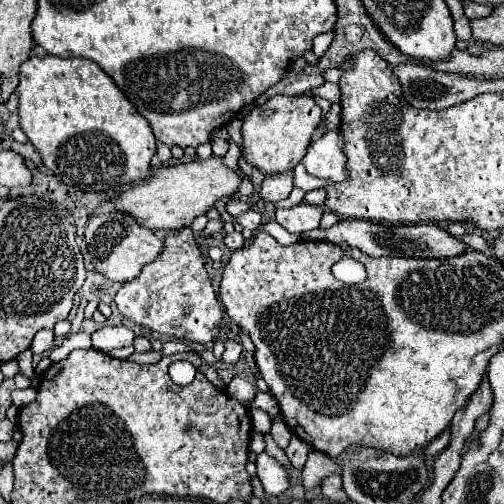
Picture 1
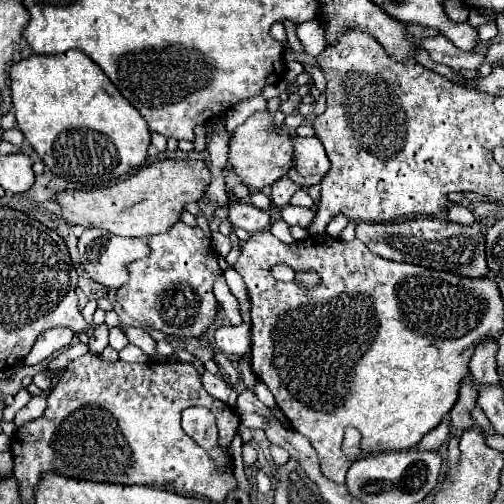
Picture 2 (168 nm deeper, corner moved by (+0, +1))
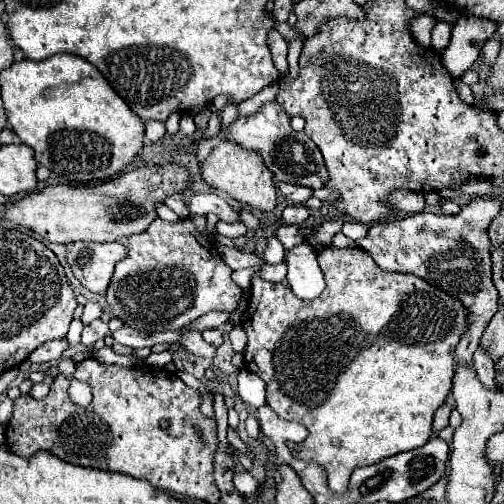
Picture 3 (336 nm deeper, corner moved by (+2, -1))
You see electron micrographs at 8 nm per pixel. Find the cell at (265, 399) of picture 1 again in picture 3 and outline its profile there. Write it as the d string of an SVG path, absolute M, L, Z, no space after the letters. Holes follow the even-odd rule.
M242 368L240 374L238 374L238 394L240 394L242 402L252 406L252 408L260 408L260 406L266 404L264 382L246 368Z

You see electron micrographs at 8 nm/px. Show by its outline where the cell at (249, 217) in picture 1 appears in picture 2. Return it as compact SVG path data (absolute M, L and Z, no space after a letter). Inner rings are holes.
M232 202L228 206L228 216L234 228L244 228L250 234L256 234L270 226L270 214L248 202Z

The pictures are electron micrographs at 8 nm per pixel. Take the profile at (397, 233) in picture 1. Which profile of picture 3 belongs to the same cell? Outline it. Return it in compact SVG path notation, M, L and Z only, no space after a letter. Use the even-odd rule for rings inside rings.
M476 198L468 206L464 206L456 216L444 216L444 214L430 214L430 212L418 212L414 216L394 220L394 222L378 222L368 228L368 234L360 240L356 240L356 246L362 248L370 258L384 270L392 272L408 272L424 278L426 282L450 292L454 298L462 300L466 308L470 308L470 324L472 328L468 330L468 336L464 336L456 348L456 362L466 364L468 368L474 366L474 352L480 346L480 336L498 310L498 292L492 284L492 262L490 262L490 240L488 240L488 226L490 222L498 216L502 208L500 198Z

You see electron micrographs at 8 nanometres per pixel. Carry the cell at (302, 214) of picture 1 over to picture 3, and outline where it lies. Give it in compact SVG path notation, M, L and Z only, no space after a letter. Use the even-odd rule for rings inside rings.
M296 204L296 206L286 206L282 210L282 220L284 224L304 224L310 218L310 210L304 204Z

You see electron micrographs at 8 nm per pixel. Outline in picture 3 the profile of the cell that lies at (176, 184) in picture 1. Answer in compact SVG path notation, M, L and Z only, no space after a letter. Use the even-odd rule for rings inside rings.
M164 164L164 166L142 166L136 170L130 170L114 180L108 180L104 184L96 186L48 186L42 192L32 192L24 196L22 200L10 204L4 208L2 216L14 224L26 226L38 234L42 234L50 242L60 242L60 244L70 244L78 240L88 240L88 242L124 242L124 238L130 238L132 234L142 234L150 222L156 218L156 208L166 200L166 196L178 194L188 190L192 184L192 174L178 164Z

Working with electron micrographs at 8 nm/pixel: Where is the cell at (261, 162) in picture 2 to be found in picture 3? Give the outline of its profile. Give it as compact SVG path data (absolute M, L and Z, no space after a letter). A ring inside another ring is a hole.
M222 140L218 148L212 150L212 154L202 162L202 178L216 190L226 192L228 196L236 198L242 204L248 204L256 210L274 210L276 206L276 186L274 186L274 174L264 164L262 156L254 150L246 150L236 142Z

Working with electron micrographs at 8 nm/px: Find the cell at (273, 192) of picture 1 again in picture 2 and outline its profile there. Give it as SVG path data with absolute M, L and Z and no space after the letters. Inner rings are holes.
M284 176L284 178L280 178L278 182L274 182L272 184L272 188L270 188L270 198L272 198L272 202L276 204L276 206L286 206L288 202L290 202L290 198L292 198L292 194L296 192L296 190L300 190L300 186L296 186L296 182L292 182L288 176Z

